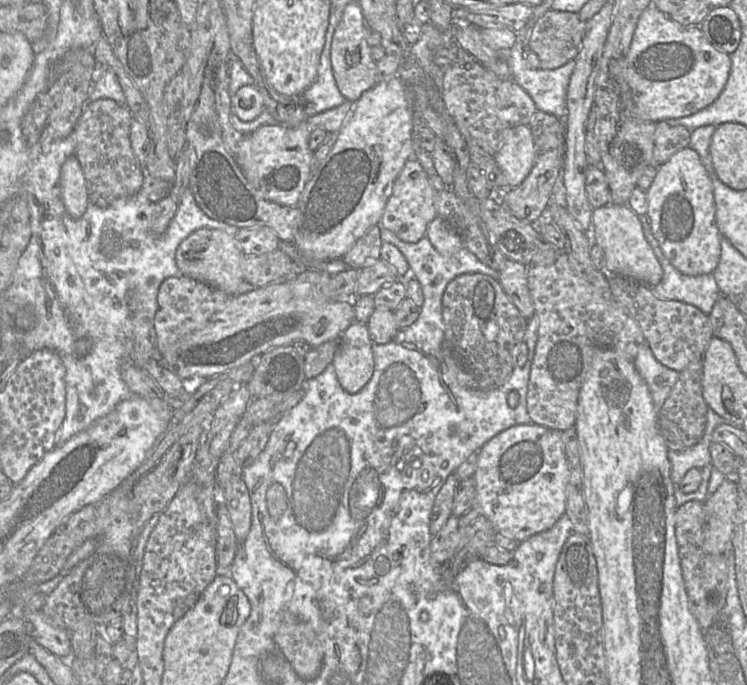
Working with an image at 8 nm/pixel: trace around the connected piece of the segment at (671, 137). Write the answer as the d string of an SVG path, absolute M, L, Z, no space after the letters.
M668 121L655 123L654 162L655 167L665 163L672 155L690 145L691 131L685 126L672 126Z

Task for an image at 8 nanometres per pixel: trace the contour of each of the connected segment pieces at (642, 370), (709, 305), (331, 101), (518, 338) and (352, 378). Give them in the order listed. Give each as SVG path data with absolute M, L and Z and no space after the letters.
M644 343L639 347L638 354L634 359L634 365L649 388L658 414L673 386L677 382L679 372L661 364L655 358L648 343Z
M647 215L638 216L643 226L645 238L652 247L654 254L657 257L659 263L661 264L663 270L663 278L661 282L658 285L651 288L653 294L660 300L674 300L690 304L701 310L704 314L709 315L713 309L714 304L722 295L720 288L716 283L714 275L704 274L699 276L687 276L680 273L665 257L659 243L653 235L650 220L647 217Z
M324 44L314 83L299 97L299 101L317 114L342 105L346 99L340 93L332 70L330 44Z
M468 273L455 277L448 283L442 296L442 318L447 349L474 377L476 389L490 390L501 386L515 368L511 352L516 344L524 341L528 321L511 302L498 280L481 273Z
M353 322L341 335L332 365L342 388L350 394L359 392L374 371L373 342L366 324Z

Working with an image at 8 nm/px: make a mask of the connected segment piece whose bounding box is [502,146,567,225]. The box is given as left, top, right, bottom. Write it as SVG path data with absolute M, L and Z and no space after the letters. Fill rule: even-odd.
M564 146L539 152L526 179L517 187L508 189L502 204L513 216L528 224L537 225L539 218L550 204L567 208L562 184L563 154Z

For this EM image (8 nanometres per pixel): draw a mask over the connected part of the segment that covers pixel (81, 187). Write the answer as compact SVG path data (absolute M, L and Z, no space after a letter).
M75 154L68 157L62 165L61 190L67 213L72 218L81 218L90 200L84 172Z

